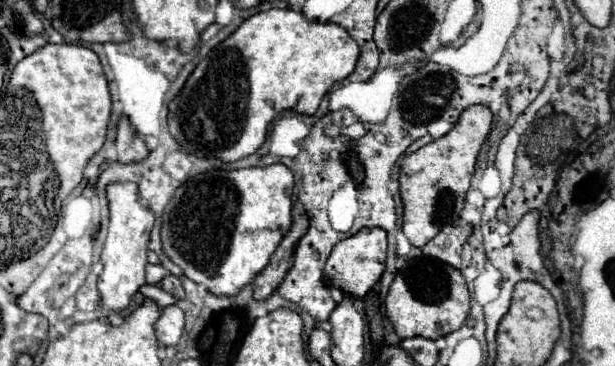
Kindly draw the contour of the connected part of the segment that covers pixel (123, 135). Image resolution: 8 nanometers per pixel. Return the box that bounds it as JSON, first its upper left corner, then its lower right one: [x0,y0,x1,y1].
[115,118,149,164]

